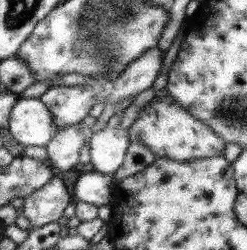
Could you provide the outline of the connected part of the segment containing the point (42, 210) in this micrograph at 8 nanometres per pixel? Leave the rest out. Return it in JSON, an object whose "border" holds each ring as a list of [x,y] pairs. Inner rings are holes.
{"border":[[[58,175],[50,177],[38,190],[22,197],[22,216],[30,223],[26,231],[56,222],[69,203],[66,187]]]}

